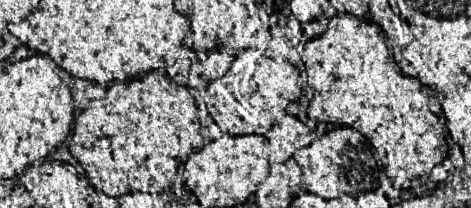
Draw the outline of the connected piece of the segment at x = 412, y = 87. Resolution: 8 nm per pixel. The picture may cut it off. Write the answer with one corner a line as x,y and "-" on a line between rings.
336,16
322,36
306,42
302,60
314,92
308,106
312,120
344,124
364,134
386,164
394,188
416,188
430,178
430,168
448,152
440,118
430,112
422,84
394,68
376,24

